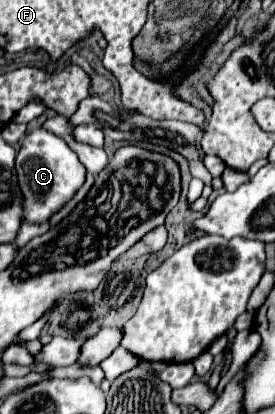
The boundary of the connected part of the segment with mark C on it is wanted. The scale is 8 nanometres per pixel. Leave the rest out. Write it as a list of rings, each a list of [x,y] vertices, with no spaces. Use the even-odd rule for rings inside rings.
[[[34,129],[26,133],[16,157],[16,173],[18,173],[18,185],[24,197],[22,221],[26,223],[48,221],[76,195],[76,191],[86,181],[86,167],[82,167],[78,155],[70,149],[70,145],[62,137],[46,129]]]

